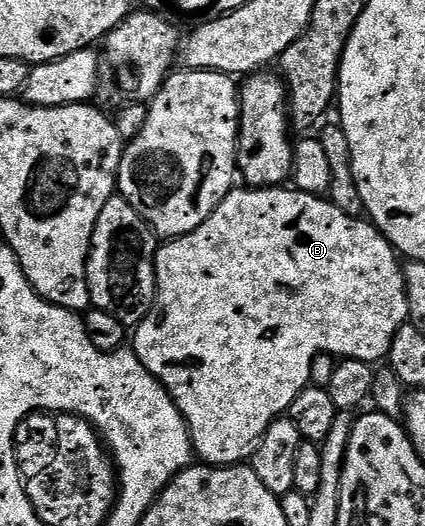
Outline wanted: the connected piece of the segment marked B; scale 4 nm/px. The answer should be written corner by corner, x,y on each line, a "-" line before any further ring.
239,187
232,188
231,192
228,193
227,198
216,207
213,212
209,215
209,219
205,219
205,223
201,223
201,227
197,227
192,233
187,233
183,237
176,237
168,240
159,249
159,254
154,254
153,260
155,262
155,299
151,303
151,308
148,309
146,315
138,325
134,326
133,333
135,333
135,342
133,342
133,348
135,353
141,359
141,363
147,370
156,377
162,385
167,389
167,394
173,399
173,403
178,407
181,415
185,419
187,424
187,430
191,432
191,448
194,456
198,458
200,462
208,465
238,465
240,463
250,462
251,457
255,453
255,448
259,445
259,440
265,435
267,428
271,426
274,421
282,418
284,414
290,410
293,399
297,399
297,395
302,389
308,388
310,379
310,365
313,363
313,359
319,353
327,353
334,359
346,359
352,357
358,361
365,361
368,363
376,363
388,356
391,351
391,343
395,338
395,332
399,330
403,324
408,320
409,310
407,308
407,292
405,273
401,268
399,269
400,258
397,256
397,251
390,243
388,243
386,237
371,224
370,220
362,219
358,221
355,217
350,217
343,208
340,207
334,200
323,201
322,196
314,193
302,193
299,189
294,187

